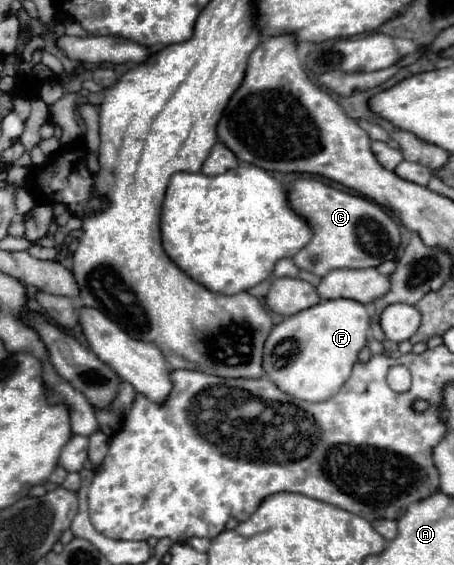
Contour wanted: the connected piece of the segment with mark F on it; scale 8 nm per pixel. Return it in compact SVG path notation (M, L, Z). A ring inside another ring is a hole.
M351 299L321 301L273 327L265 341L263 371L283 393L311 403L327 401L349 379L357 355L367 343L367 329L365 305Z

